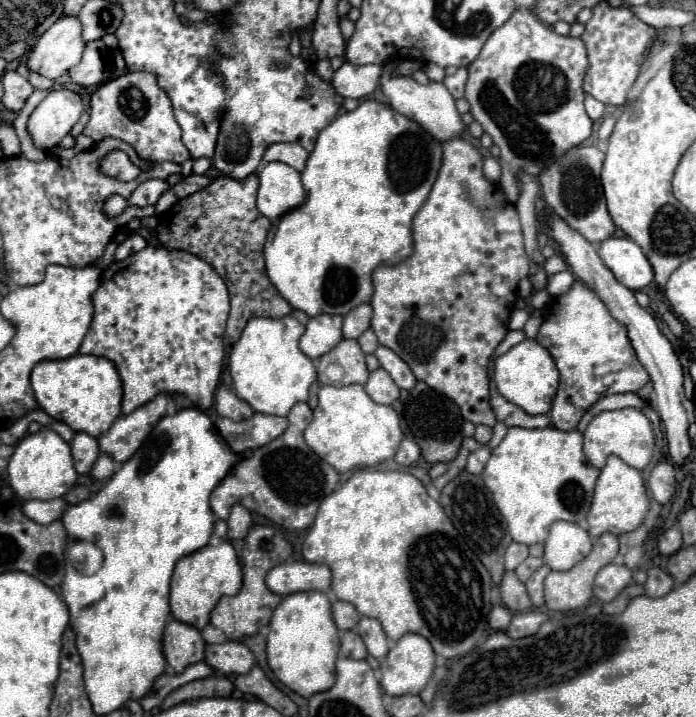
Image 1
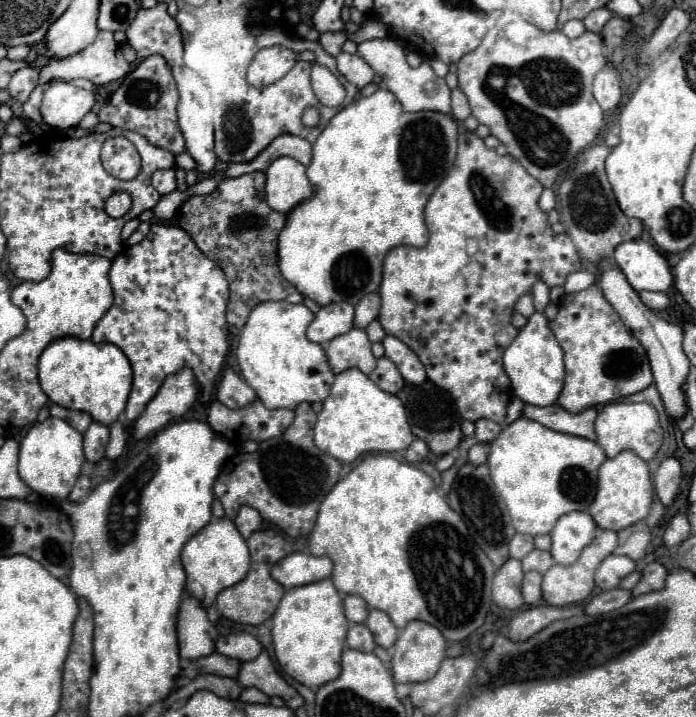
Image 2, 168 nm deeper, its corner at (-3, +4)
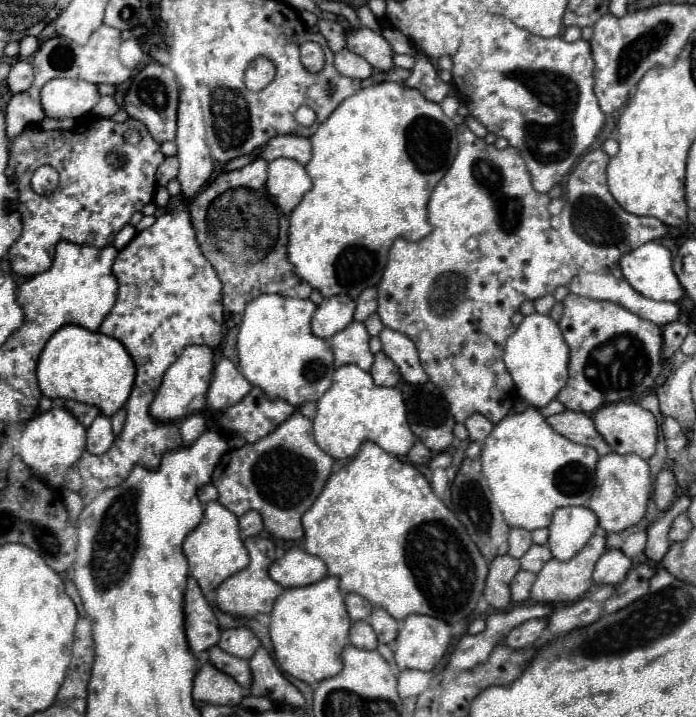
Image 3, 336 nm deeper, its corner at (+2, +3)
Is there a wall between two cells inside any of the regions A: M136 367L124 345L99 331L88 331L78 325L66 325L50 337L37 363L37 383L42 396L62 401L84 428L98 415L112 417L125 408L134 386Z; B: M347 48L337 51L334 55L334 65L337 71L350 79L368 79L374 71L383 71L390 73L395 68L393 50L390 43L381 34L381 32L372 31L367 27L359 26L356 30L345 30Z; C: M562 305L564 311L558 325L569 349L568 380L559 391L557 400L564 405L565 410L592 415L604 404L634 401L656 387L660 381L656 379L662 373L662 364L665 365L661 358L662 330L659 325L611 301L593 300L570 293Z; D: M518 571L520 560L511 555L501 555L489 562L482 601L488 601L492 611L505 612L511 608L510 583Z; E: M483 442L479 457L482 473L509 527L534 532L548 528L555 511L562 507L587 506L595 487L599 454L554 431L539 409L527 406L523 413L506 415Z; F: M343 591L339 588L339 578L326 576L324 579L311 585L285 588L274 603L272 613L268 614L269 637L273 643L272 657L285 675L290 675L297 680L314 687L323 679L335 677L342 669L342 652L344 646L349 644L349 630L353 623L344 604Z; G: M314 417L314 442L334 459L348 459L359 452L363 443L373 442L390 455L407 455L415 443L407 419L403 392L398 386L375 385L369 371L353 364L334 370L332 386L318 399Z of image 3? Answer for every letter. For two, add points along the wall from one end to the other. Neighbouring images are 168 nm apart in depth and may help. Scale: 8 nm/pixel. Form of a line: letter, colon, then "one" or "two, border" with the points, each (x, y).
A: two, border (62, 401), (64, 399), (72, 399), (92, 404), (101, 413)
B: two, border (346, 48), (358, 54), (374, 70)
C: one
D: one
E: one
F: one
G: one

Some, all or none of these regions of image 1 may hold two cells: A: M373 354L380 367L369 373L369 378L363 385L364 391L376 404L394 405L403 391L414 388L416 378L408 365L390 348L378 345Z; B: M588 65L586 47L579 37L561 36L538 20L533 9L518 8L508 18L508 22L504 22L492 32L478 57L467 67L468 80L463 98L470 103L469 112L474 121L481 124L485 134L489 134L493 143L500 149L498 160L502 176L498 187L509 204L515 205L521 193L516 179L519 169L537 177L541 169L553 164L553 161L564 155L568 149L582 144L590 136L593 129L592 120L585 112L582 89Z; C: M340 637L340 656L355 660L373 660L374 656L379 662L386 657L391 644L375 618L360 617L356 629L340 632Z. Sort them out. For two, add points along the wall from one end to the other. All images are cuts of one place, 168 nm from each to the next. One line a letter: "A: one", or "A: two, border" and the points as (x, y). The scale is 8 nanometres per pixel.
A: two, border (380, 367), (391, 379), (402, 391)
B: one
C: two, border (354, 631), (363, 642), (369, 657)

